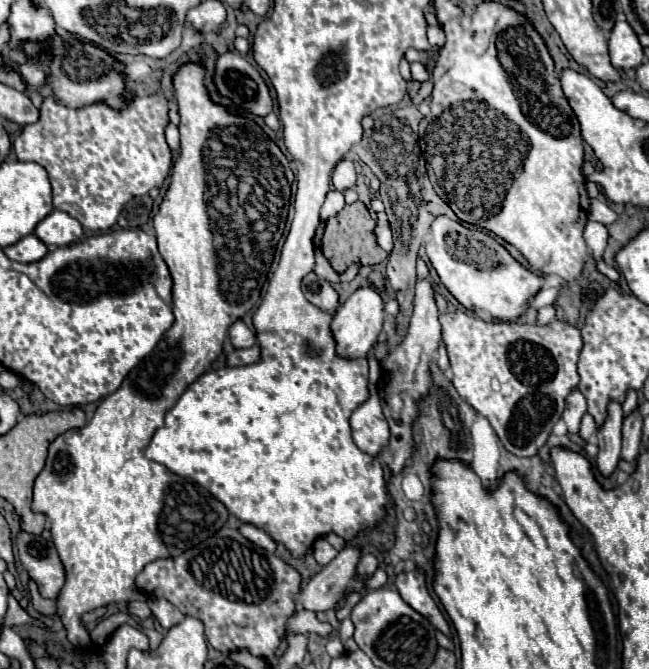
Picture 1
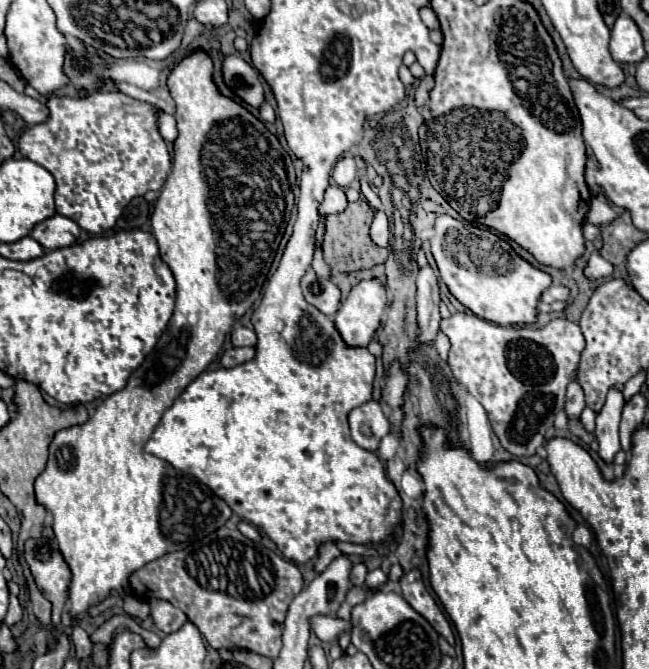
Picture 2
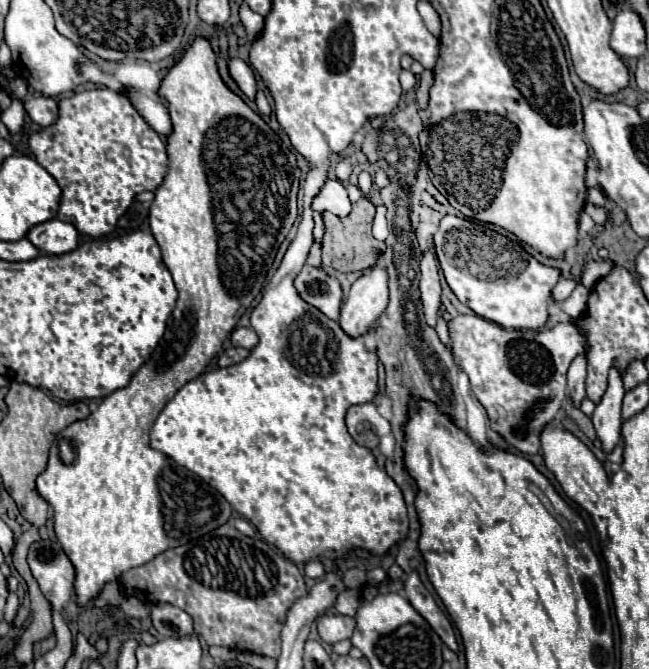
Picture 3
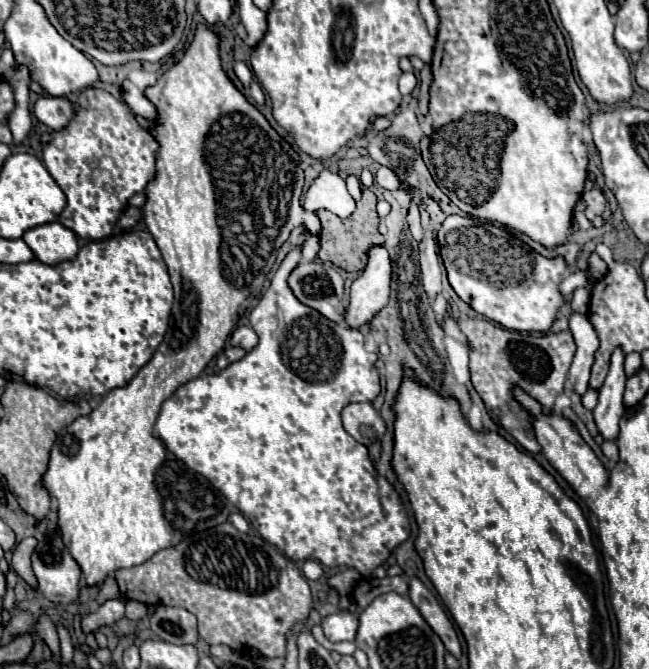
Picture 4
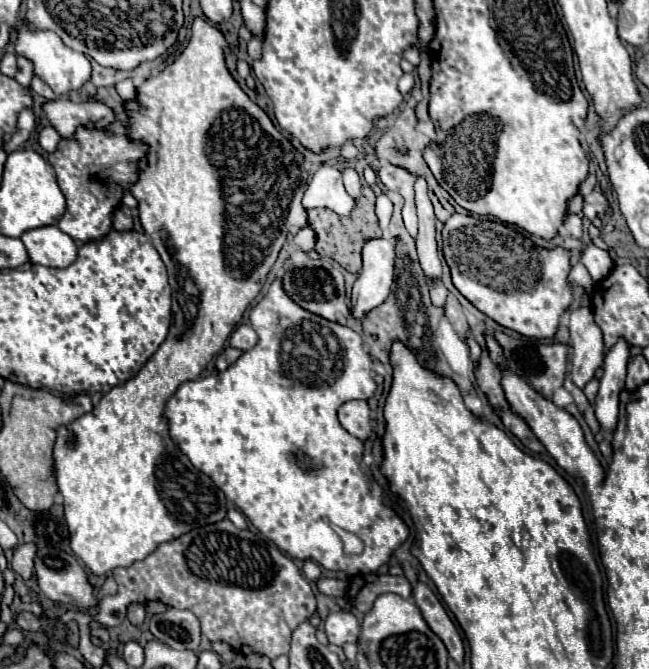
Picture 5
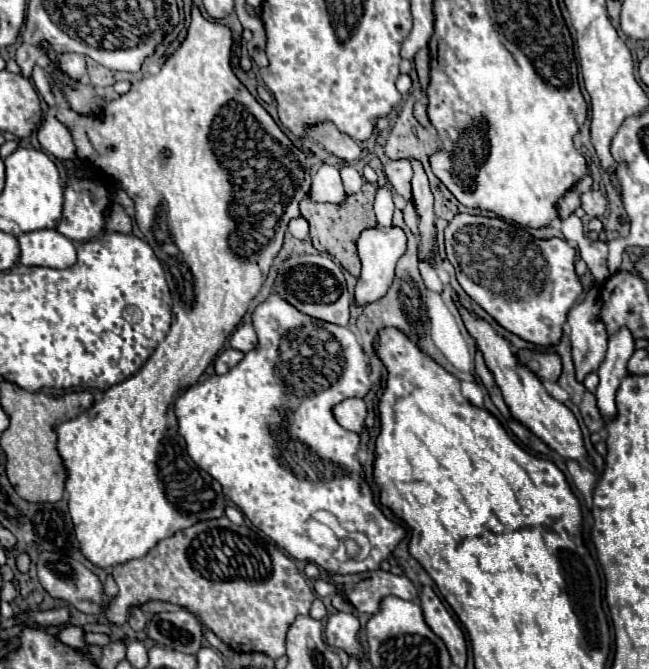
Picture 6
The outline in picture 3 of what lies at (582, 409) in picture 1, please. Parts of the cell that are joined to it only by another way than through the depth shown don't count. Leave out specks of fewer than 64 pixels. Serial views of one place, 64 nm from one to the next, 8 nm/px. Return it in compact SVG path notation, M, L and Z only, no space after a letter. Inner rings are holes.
M578 356L570 370L568 370L568 398L572 400L572 404L578 408L580 402L586 398L586 390L584 390L584 378L586 378L586 358Z

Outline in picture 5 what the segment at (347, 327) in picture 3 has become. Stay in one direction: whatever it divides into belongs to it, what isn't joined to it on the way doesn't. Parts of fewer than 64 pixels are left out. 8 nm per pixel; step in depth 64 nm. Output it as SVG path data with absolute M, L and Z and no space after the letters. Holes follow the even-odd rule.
M374 238L374 240L366 242L366 246L362 250L364 266L358 274L358 280L354 282L352 302L350 302L350 310L356 320L362 320L370 310L374 310L376 306L386 302L392 282L394 282L394 254L396 254L394 244L396 244L396 240L392 240L392 238Z

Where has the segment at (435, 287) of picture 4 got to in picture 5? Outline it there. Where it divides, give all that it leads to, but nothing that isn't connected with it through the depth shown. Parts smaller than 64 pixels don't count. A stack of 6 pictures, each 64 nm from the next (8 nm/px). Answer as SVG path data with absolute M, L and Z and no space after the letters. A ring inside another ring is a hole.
M418 178L416 184L416 208L418 208L418 218L420 218L420 232L416 238L418 246L418 256L420 256L420 266L426 274L428 280L438 280L442 274L442 262L438 258L438 246L436 246L436 228L434 228L434 210L426 194L426 182L424 178Z

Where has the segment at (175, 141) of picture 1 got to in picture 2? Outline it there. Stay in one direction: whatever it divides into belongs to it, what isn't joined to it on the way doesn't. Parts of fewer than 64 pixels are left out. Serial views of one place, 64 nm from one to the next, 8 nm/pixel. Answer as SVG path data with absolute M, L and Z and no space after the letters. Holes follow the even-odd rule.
M162 112L162 118L160 118L160 134L162 134L162 138L164 138L168 144L174 144L176 136L178 136L174 116L170 116L170 114Z

